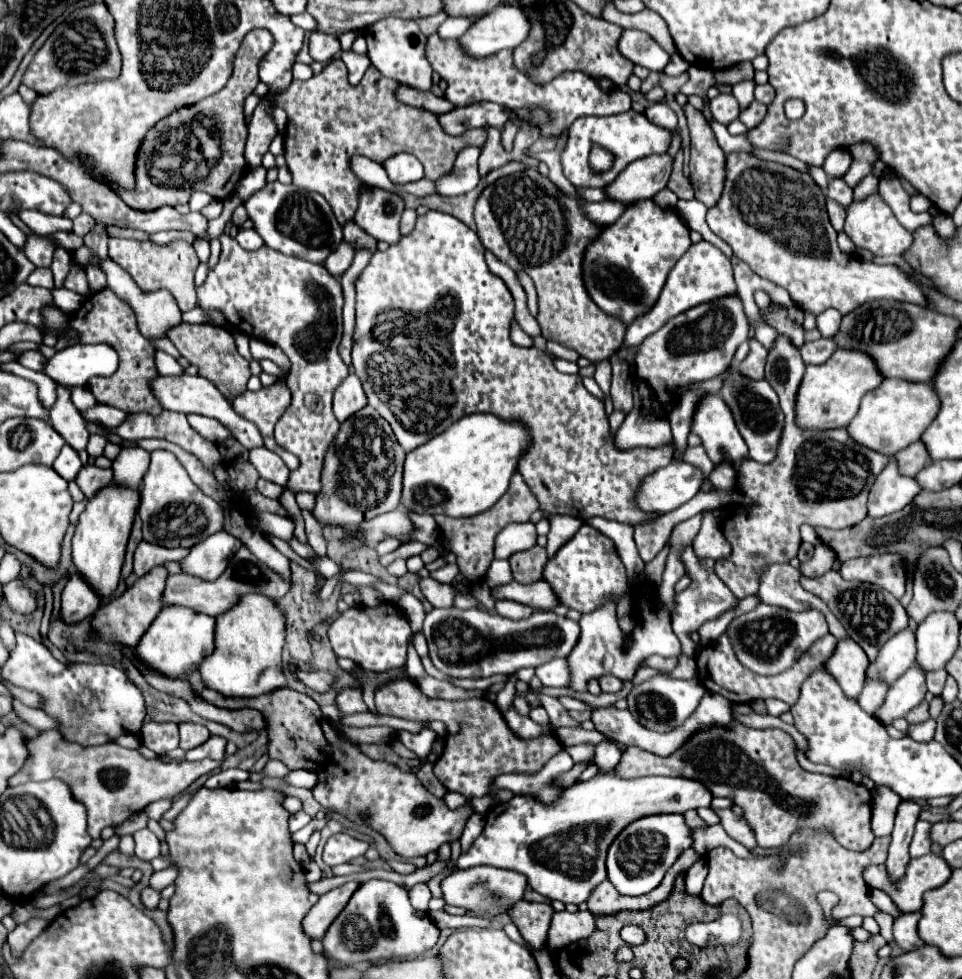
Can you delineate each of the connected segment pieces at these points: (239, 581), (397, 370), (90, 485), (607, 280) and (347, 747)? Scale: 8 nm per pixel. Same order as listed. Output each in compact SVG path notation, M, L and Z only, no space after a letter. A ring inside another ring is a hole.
M242 546L232 556L230 566L218 580L208 582L208 580L200 580L200 578L188 576L188 574L170 574L166 578L162 604L164 606L186 606L186 608L192 608L192 610L208 614L208 616L218 616L218 614L226 612L226 608L234 606L238 602L238 596L242 596L242 594L260 592L274 600L280 600L288 590L290 590L290 580L280 580L280 576L276 576L276 572L266 568L264 562L256 560L256 556L246 546Z
M436 210L418 216L416 228L410 236L404 236L400 244L390 246L386 252L374 252L370 264L360 272L354 286L356 326L352 364L364 386L368 404L390 422L398 444L406 452L442 434L462 416L490 412L502 420L520 422L530 432L530 450L520 458L518 472L536 494L546 516L572 514L582 520L602 516L626 524L650 520L646 512L640 512L632 504L632 492L636 490L640 476L672 462L674 444L668 442L656 448L638 446L630 450L616 448L604 402L584 388L582 378L558 372L552 358L536 346L520 348L512 344L508 334L514 316L512 294L506 284L488 270L484 262L484 246L464 222ZM440 338L446 344L446 350L442 352L428 342Z
M86 464L80 468L76 476L76 484L80 486L86 498L92 498L98 490L112 484L112 468L98 468L94 464Z
M638 200L588 244L582 260L584 286L600 310L630 326L658 302L668 272L690 244L688 226L676 210L664 210L654 200Z
M284 686L258 698L226 698L216 690L204 688L202 698L222 708L236 704L236 708L250 706L260 710L266 720L268 756L282 760L290 770L308 768L316 772L320 782L312 792L320 806L332 808L352 822L368 824L382 834L400 856L426 856L436 852L442 844L460 840L468 818L474 814L470 798L464 806L450 810L444 800L434 798L414 774L406 774L394 764L364 756L358 746L346 742L336 726L322 716L320 706L306 694ZM360 814L368 814L368 822L360 820Z

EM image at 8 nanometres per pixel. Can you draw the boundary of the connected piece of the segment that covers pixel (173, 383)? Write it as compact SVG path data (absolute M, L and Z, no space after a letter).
M180 374L180 376L156 376L154 380L150 380L150 390L156 396L156 400L162 404L162 408L166 410L174 410L174 412L186 412L186 414L202 414L202 416L210 416L220 420L228 430L232 430L234 438L244 446L244 448L258 448L262 446L262 436L258 432L258 428L236 416L232 404L214 388L214 384L210 384L208 380L204 380L202 376L190 376L190 374Z

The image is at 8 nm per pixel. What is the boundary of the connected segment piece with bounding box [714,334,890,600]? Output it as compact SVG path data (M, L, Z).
M784 334L774 340L766 358L766 380L778 392L780 406L784 408L786 420L776 450L776 458L770 464L754 462L746 458L738 470L738 492L746 496L752 504L730 506L726 518L722 520L724 538L732 546L728 558L716 560L716 576L728 584L736 598L746 598L756 594L760 588L760 572L770 564L788 564L800 550L800 526L828 526L844 528L864 520L866 498L876 480L876 476L890 462L888 456L872 452L856 444L846 430L830 432L802 432L794 424L794 400L800 380L804 376L804 360L800 350Z

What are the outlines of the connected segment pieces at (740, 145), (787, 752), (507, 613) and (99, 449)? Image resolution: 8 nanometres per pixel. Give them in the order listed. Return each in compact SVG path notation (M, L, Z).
M712 122L710 126L712 126L712 130L714 130L716 138L718 138L720 148L722 148L726 154L730 154L730 152L746 152L746 154L752 154L752 152L754 152L754 146L752 146L752 142L748 140L748 134L732 136L732 134L726 130L726 126L722 126L722 124L718 124L718 122Z
M732 718L730 724L732 728L712 726L712 728L704 728L702 732L692 734L690 740L686 740L674 754L666 758L632 746L622 754L622 760L616 766L616 774L622 778L638 778L638 776L652 776L652 774L696 778L698 774L702 774L700 766L706 766L706 774L718 774L718 796L732 798L742 808L744 818L748 820L748 824L752 824L758 846L762 848L784 846L798 828L832 828L836 840L848 850L864 850L872 844L874 840L874 834L870 830L872 796L868 788L864 788L862 784L854 784L848 778L838 780L834 776L812 774L800 768L794 756L794 740L784 730L748 728L736 718Z
M502 600L496 604L496 612L504 618L510 618L510 620L522 620L522 618L528 618L534 610L528 608L528 606L522 606L518 602L510 602L510 600Z
M94 434L94 436L90 436L90 442L88 442L86 452L88 452L92 458L98 458L98 456L102 456L104 446L106 446L106 438L100 436L100 434Z

